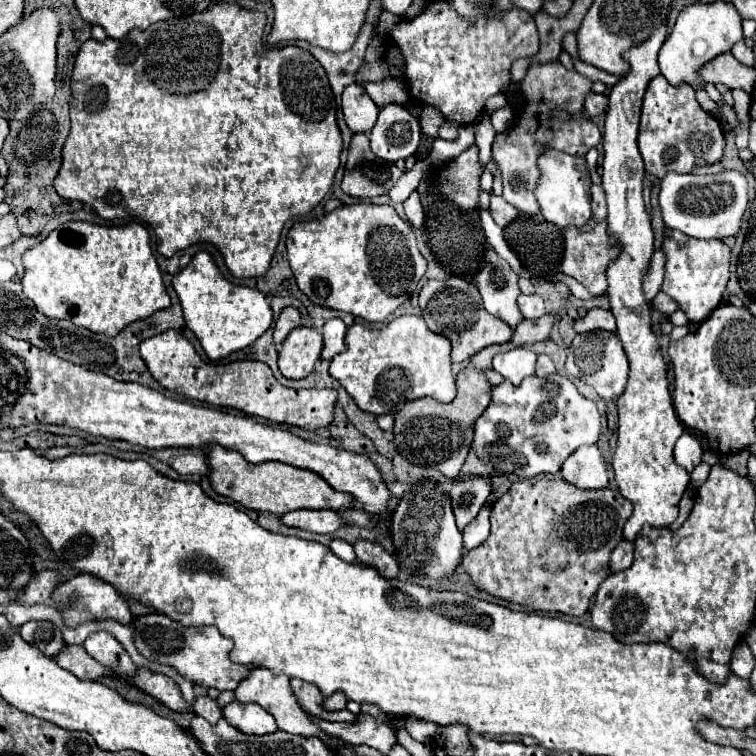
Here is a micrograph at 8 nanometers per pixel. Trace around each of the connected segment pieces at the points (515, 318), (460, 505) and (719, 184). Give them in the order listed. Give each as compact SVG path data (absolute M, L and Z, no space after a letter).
M491 246L487 248L485 266L477 274L475 282L487 312L501 318L511 328L517 328L523 320L517 306L517 298L521 294L517 286L517 274L501 256L493 252Z
M469 478L459 480L451 486L449 498L453 504L453 514L457 518L459 530L463 530L475 516L491 494L491 484L487 478Z
M723 170L719 174L695 176L669 172L661 180L659 206L665 226L689 234L693 238L727 238L737 236L741 220L747 210L747 178L737 170Z

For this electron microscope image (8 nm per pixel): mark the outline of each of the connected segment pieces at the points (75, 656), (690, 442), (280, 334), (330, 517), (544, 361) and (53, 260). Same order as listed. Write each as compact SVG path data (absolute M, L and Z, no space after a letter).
M65 646L61 648L61 652L55 656L55 662L73 672L77 678L81 680L97 680L101 676L107 676L109 672L105 672L105 668L101 668L101 664L97 664L97 660L93 660L83 646Z
M687 432L677 440L675 450L673 450L675 462L677 462L681 468L685 468L687 472L691 472L691 470L701 462L701 454L703 454L703 450L701 450L699 440L693 438L693 436L687 434Z
M287 306L283 308L283 312L279 314L277 322L275 322L275 328L273 328L273 340L275 340L275 346L279 348L281 342L287 338L287 334L293 330L293 328L299 328L301 326L301 314L297 308L293 306Z
M293 510L279 516L279 520L285 526L295 526L317 534L331 534L343 526L341 516L333 510Z
M539 354L539 356L537 356L537 368L535 368L535 374L543 378L543 376L553 374L553 372L555 372L553 360L551 360L547 354Z
M65 222L55 228L43 242L23 254L23 266L23 294L33 300L37 310L57 320L65 320L65 314L69 314L73 324L107 336L117 336L127 324L153 316L157 310L163 310L171 304L159 266L151 252L149 232L137 222L123 226Z

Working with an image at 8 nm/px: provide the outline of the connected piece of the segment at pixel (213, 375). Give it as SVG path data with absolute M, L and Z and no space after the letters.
M167 330L141 342L141 358L145 360L151 376L167 390L191 400L207 402L213 406L225 406L245 412L247 416L263 418L275 424L297 426L303 430L317 430L333 420L333 408L337 400L335 390L293 390L281 386L271 368L263 362L237 360L229 364L199 362L199 354L179 332Z

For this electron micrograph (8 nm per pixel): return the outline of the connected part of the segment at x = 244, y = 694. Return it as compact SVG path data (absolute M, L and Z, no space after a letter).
M253 668L249 672L249 676L245 680L239 682L239 686L235 688L235 700L237 702L257 702L259 706L263 706L269 714L273 714L273 718L277 720L277 726L285 732L291 734L301 734L301 736L319 736L329 748L341 748L343 744L339 744L339 740L333 740L329 736L325 736L307 716L307 712L297 704L297 698L293 696L291 688L289 688L289 678L281 676L281 674L273 674L265 668Z

